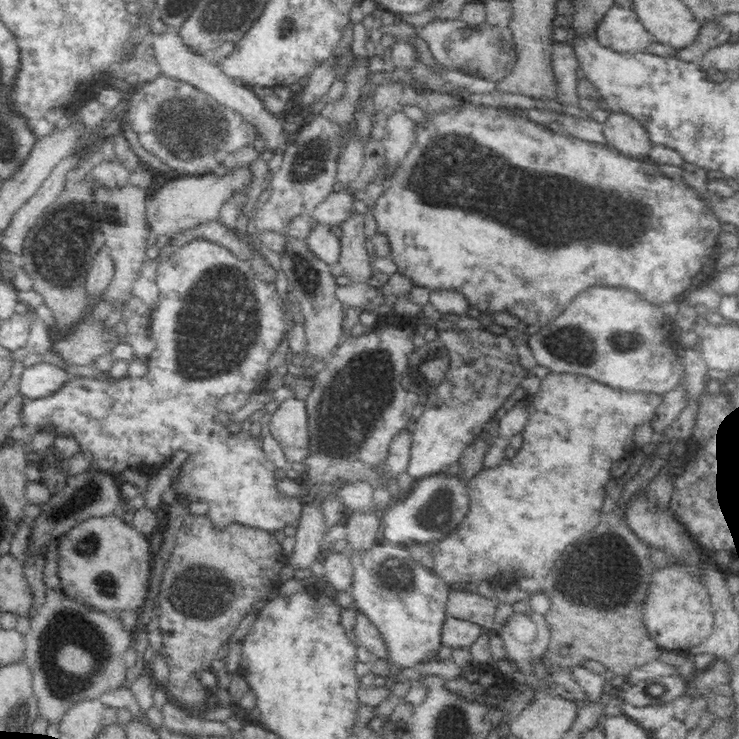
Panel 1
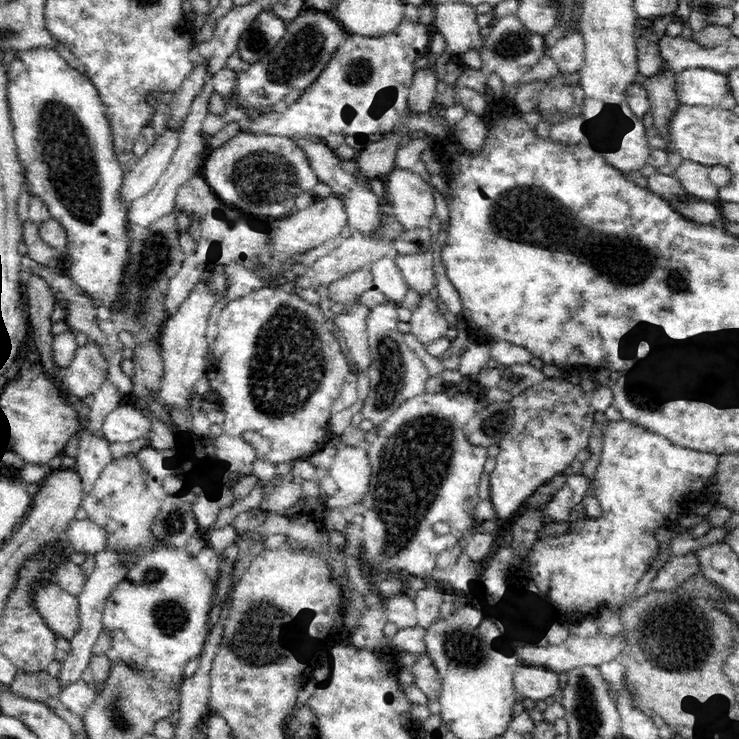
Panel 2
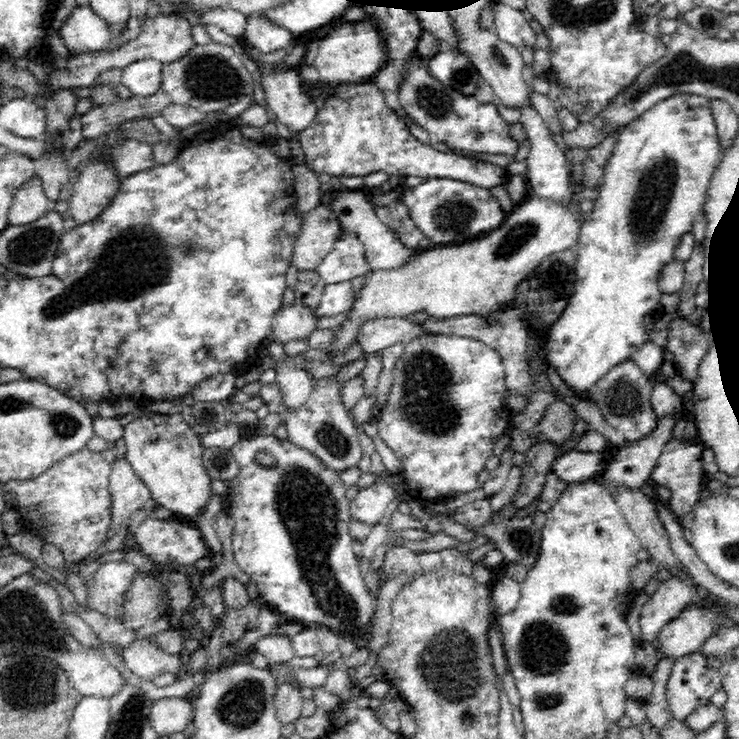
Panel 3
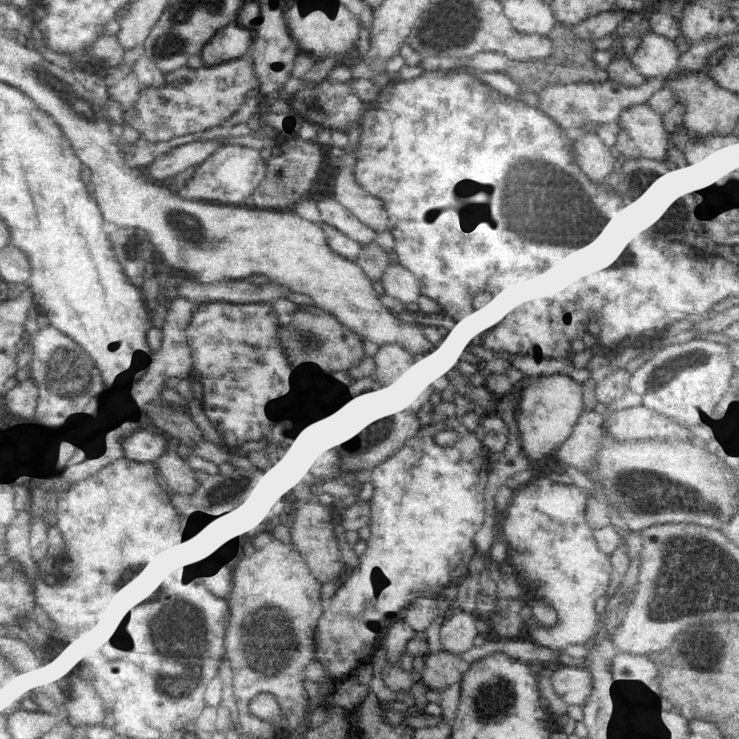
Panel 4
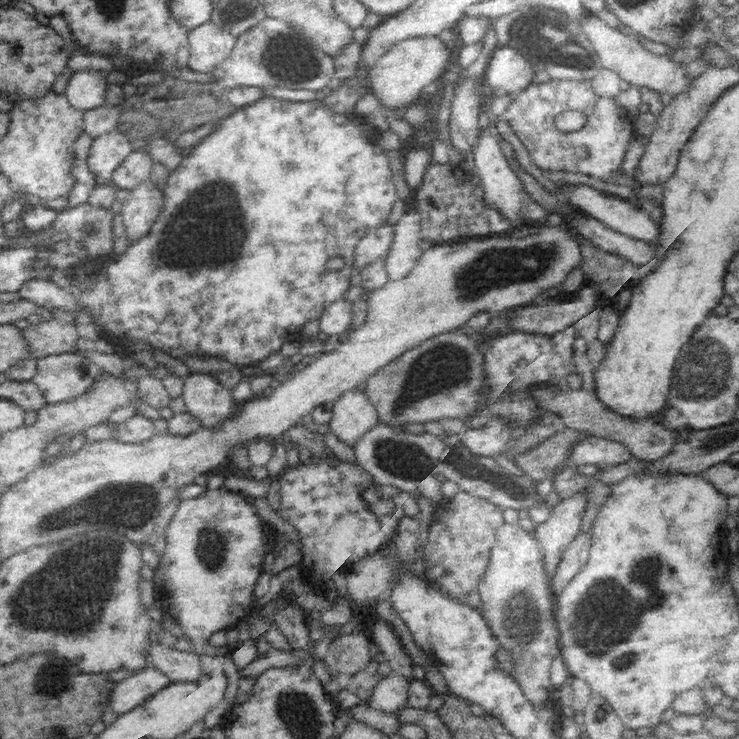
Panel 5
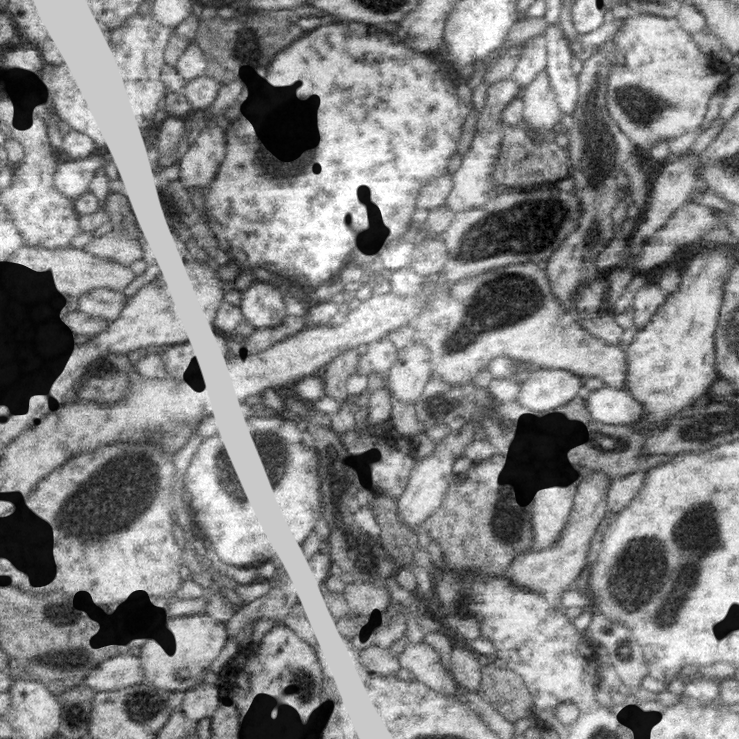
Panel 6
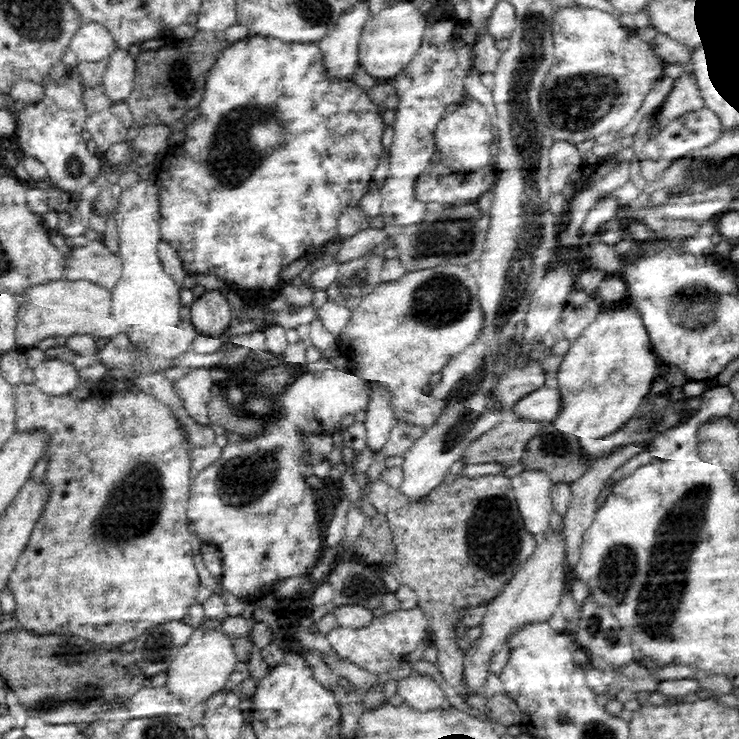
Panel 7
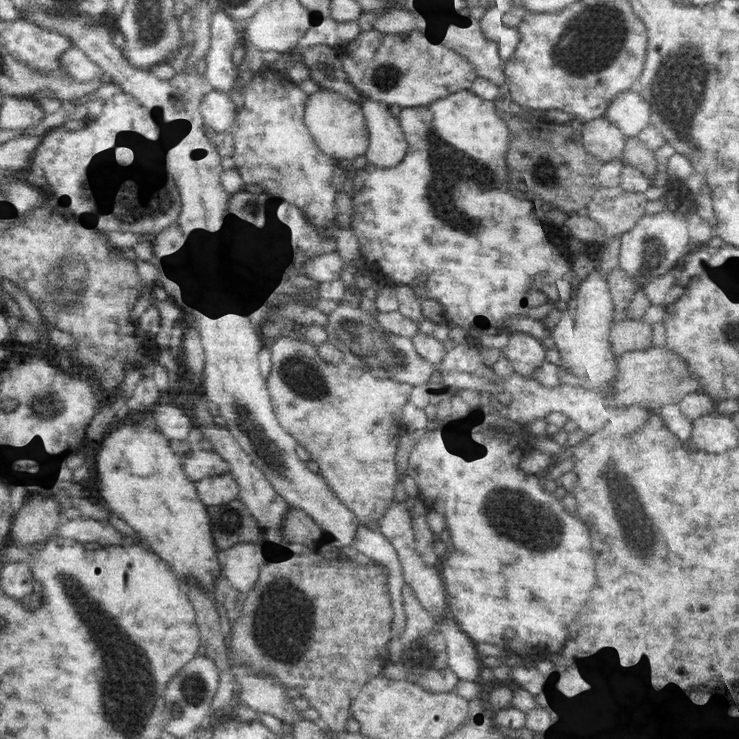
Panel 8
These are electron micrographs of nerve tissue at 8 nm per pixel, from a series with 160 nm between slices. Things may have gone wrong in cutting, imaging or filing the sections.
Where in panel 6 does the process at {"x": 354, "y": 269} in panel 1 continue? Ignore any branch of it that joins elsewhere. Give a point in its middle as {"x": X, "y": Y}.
{"x": 410, "y": 370}

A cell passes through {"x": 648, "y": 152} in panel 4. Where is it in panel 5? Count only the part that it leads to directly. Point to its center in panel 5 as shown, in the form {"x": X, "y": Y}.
{"x": 109, "y": 151}

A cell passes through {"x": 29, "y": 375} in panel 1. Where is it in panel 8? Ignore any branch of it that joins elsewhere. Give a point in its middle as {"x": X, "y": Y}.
{"x": 218, "y": 490}

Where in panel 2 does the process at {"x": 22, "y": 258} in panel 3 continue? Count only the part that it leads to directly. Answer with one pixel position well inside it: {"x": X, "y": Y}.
{"x": 665, "y": 186}

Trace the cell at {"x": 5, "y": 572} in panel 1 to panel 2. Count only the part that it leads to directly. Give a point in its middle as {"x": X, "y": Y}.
{"x": 60, "y": 610}

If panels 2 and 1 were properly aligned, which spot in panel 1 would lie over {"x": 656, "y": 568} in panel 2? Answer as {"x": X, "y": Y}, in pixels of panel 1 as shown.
{"x": 589, "y": 517}

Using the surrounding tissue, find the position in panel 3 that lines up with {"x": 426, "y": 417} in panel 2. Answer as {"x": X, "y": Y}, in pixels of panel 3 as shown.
{"x": 290, "y": 452}

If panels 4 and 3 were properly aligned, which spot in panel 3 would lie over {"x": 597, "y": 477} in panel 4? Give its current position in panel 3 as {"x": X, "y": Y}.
{"x": 120, "y": 514}

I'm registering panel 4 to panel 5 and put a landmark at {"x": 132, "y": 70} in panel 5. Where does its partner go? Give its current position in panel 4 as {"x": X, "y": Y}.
{"x": 605, "y": 38}

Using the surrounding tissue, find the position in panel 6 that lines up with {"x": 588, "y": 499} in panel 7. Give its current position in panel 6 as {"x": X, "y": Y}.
{"x": 611, "y": 497}

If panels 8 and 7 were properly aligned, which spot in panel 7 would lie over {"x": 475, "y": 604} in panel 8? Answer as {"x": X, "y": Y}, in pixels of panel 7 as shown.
{"x": 305, "y": 547}

